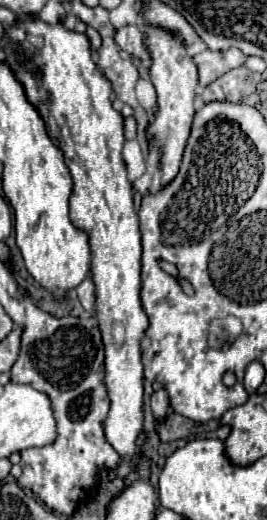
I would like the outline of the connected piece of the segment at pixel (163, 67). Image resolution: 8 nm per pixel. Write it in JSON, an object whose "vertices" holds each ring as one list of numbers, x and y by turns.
{"vertices":[[158,28,146,30,146,48,152,56,150,66,150,80,158,92,158,114,154,122,148,128,148,136,154,136,162,148,162,186,168,184,180,168,182,152,190,134,190,124,194,118,194,98,196,98,196,86,198,86,198,70,192,58,186,56,186,48,170,36,170,32,158,32]]}

